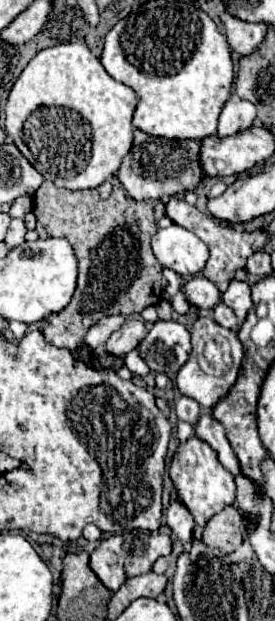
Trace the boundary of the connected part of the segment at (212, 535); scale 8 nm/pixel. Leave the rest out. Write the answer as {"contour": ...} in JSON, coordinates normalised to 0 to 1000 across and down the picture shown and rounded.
{"contour":[[[825,815],[796,828],[782,828],[738,850],[738,873],[767,882],[804,886],[811,892],[840,892],[884,873],[876,844],[876,828],[847,815]]]}

